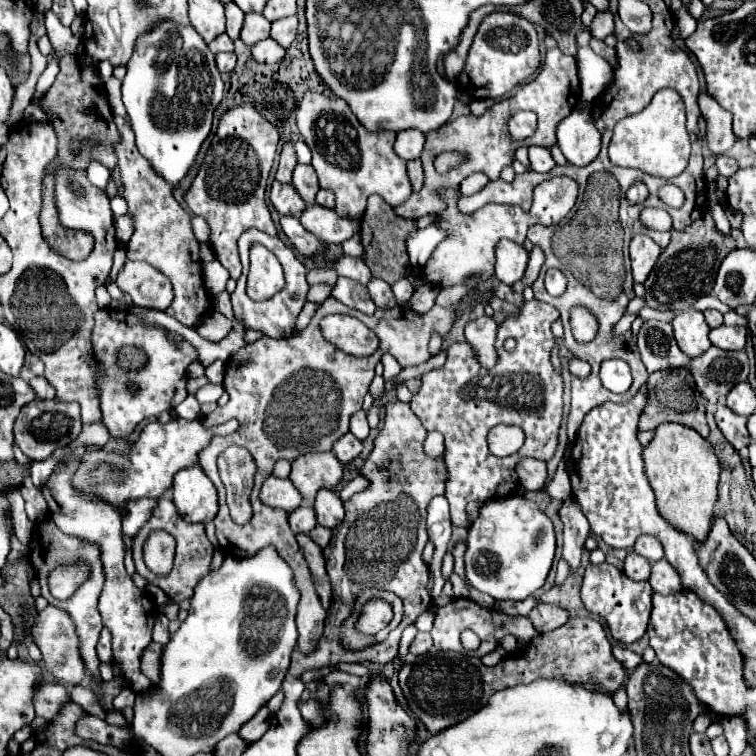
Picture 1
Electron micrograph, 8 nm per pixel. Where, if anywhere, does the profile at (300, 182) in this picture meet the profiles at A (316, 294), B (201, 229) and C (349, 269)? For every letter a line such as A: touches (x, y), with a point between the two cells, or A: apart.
A: apart
B: apart
C: apart

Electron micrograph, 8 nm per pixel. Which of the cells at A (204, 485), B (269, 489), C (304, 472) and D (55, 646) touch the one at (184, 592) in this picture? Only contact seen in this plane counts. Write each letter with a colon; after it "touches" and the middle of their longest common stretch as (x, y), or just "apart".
A: touches (183, 518)
B: apart
C: apart
D: apart

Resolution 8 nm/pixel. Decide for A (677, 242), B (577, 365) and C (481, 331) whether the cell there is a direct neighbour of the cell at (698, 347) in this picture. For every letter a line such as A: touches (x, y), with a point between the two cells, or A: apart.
A: touches (684, 310)
B: apart
C: apart

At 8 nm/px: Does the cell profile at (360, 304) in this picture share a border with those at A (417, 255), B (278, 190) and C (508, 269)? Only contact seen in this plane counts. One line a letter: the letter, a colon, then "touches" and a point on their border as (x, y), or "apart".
A: apart
B: apart
C: apart

